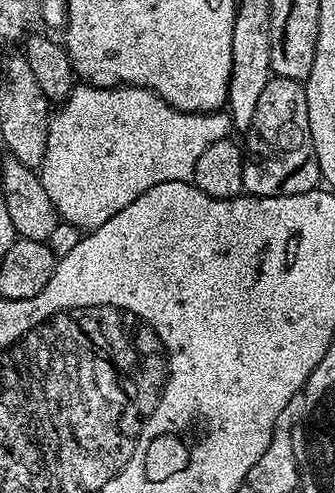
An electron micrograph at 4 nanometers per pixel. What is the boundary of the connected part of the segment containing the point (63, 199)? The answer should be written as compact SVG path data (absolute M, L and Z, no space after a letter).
M80 83L57 109L60 110L48 118L46 149L38 176L46 195L50 195L50 203L54 203L57 218L61 222L69 221L79 231L102 227L106 219L114 219L122 207L130 207L142 191L150 191L150 187L158 183L191 182L198 155L202 155L210 143L228 137L234 129L227 112L183 113L166 104L152 90L137 89L135 85L99 89L96 85Z

